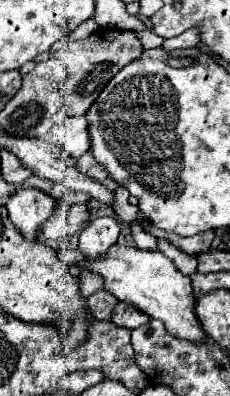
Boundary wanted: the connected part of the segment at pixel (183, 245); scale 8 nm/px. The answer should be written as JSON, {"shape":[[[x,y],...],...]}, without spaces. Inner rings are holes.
{"shape":[[[152,227],[152,235],[154,237],[166,237],[170,239],[174,245],[178,245],[182,251],[186,253],[202,253],[202,251],[208,251],[210,249],[210,243],[214,239],[214,231],[204,231],[204,233],[198,233],[194,237],[178,237],[178,235],[172,235],[172,233],[166,233],[166,231],[160,231],[158,227]]]}

